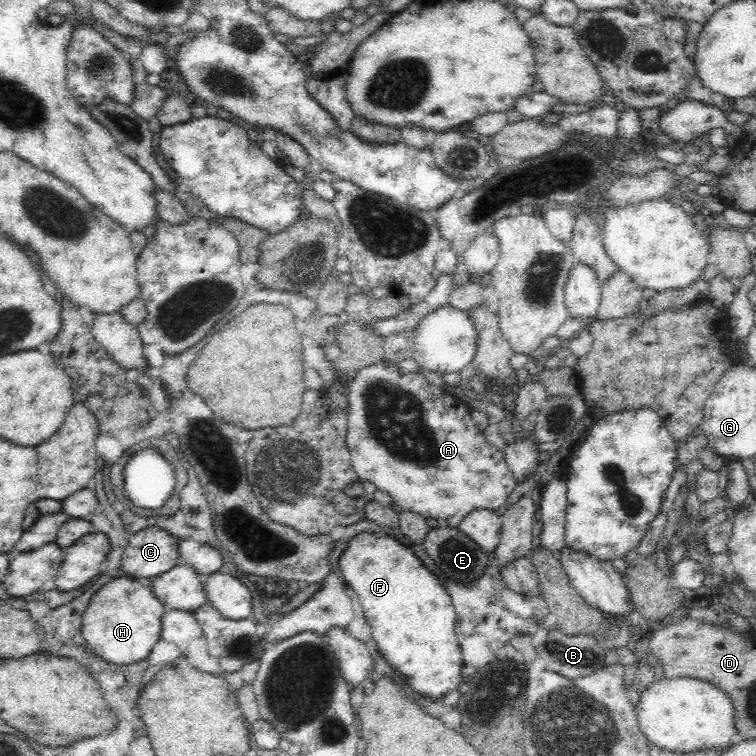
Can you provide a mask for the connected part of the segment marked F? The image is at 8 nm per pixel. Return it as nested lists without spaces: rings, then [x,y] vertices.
[[[372,531],[357,532],[340,553],[339,571],[348,591],[355,598],[357,608],[371,628],[371,638],[376,642],[377,650],[399,673],[406,674],[408,684],[419,693],[426,692],[432,698],[448,692],[458,686],[462,654],[460,654],[460,635],[458,633],[458,615],[447,592],[446,584],[420,560],[412,548],[398,542],[398,539]]]

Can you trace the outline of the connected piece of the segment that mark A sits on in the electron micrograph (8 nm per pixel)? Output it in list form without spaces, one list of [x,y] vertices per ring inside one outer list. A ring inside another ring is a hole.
[[[384,359],[380,363],[369,364],[359,368],[353,377],[343,380],[339,386],[346,396],[347,407],[347,427],[345,441],[348,452],[352,460],[354,472],[360,479],[371,482],[377,490],[386,490],[389,492],[393,503],[398,504],[403,512],[412,511],[422,515],[422,517],[432,516],[437,518],[442,524],[449,527],[456,527],[457,524],[470,512],[479,508],[498,509],[498,507],[512,494],[512,490],[517,485],[514,473],[510,471],[509,465],[506,463],[504,450],[498,450],[490,445],[484,436],[484,433],[478,429],[476,422],[472,420],[472,409],[460,399],[447,394],[443,387],[430,384],[425,377],[419,372],[404,372],[396,363],[388,362]]]

